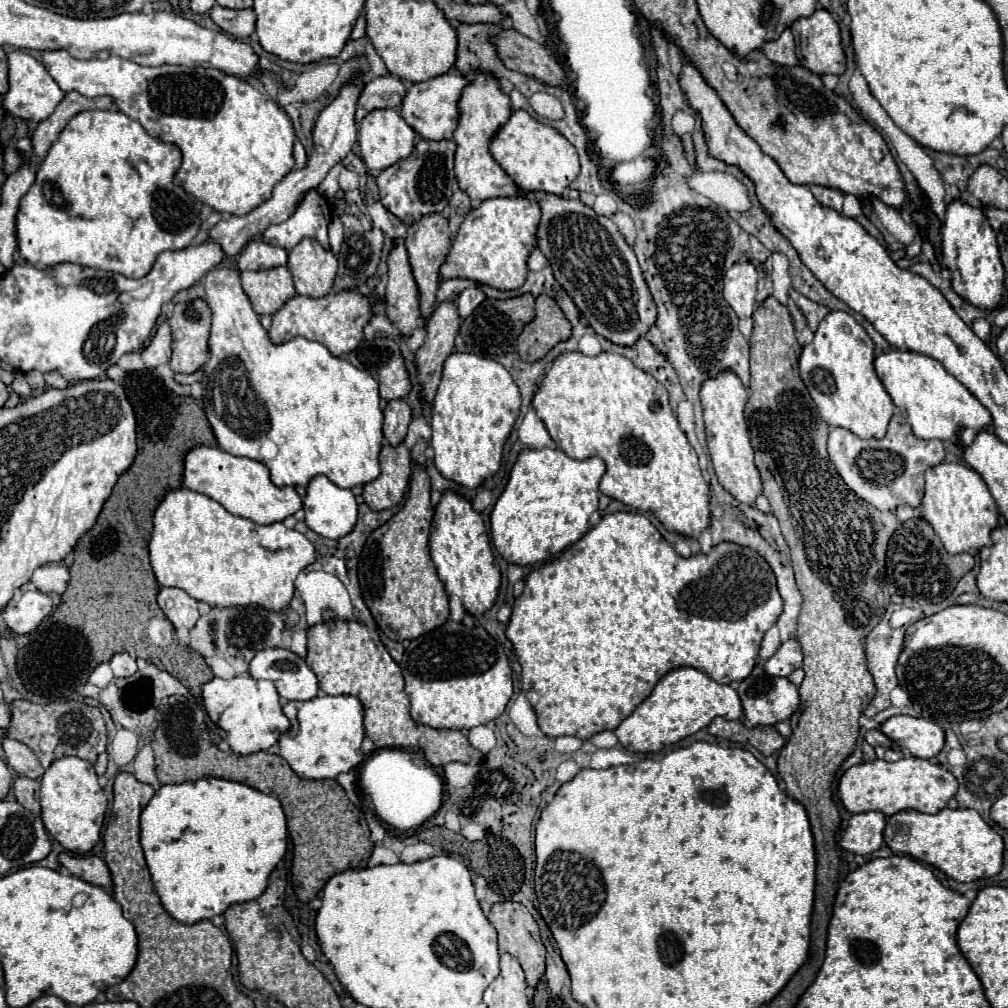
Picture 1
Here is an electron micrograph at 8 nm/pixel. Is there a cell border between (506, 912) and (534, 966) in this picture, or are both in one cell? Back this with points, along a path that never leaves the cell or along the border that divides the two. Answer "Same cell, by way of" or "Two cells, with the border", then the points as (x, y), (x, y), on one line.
Same cell, by way of (511, 929)

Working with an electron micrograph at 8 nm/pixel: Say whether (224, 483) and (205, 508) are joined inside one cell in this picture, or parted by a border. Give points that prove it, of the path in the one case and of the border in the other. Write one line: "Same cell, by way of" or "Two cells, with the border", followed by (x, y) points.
Two cells, with the border (184, 486), (187, 489), (191, 489), (191, 491), (197, 491), (197, 493), (202, 493), (214, 499), (229, 513), (247, 519)

